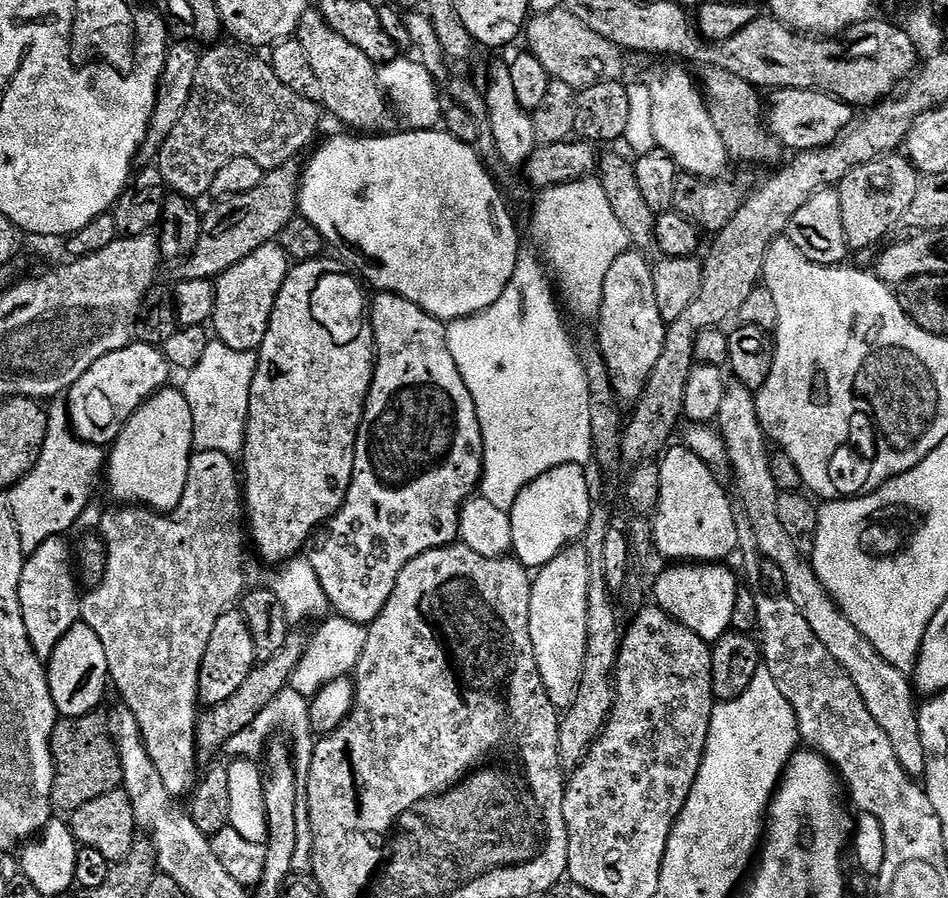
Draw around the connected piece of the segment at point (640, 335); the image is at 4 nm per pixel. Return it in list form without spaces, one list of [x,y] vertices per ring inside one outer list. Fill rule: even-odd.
[[[636,250],[623,252],[621,256],[614,258],[614,266],[610,266],[606,282],[602,286],[602,302],[598,313],[598,349],[605,360],[613,390],[620,402],[635,402],[640,399],[666,346],[668,324],[664,322],[662,314],[658,314],[658,302],[654,298],[652,264],[646,257],[648,256]]]

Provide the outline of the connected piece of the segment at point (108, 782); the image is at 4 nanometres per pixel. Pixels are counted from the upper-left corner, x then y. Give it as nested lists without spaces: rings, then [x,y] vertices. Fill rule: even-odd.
[[[95,711],[89,716],[61,719],[52,735],[52,757],[56,763],[52,802],[65,814],[76,812],[86,806],[86,802],[94,802],[94,798],[102,798],[102,794],[117,791],[124,783],[120,750],[112,739],[109,721],[100,715]]]

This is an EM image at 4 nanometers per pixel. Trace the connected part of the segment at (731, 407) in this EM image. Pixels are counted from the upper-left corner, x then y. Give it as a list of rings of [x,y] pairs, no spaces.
[[[736,382],[733,385],[733,388],[731,385],[725,391],[720,403],[718,436],[724,442],[724,451],[728,453],[727,467],[732,468],[736,492],[744,503],[745,514],[748,515],[745,517],[752,528],[755,551],[780,571],[780,576],[784,579],[783,595],[794,602],[794,606],[798,606],[806,622],[810,622],[810,628],[814,630],[818,642],[822,642],[822,646],[830,650],[830,654],[846,670],[854,686],[858,686],[862,702],[866,702],[866,708],[870,710],[870,714],[874,714],[878,726],[886,730],[886,738],[890,738],[902,770],[906,770],[910,777],[923,777],[926,754],[922,750],[918,700],[914,695],[913,685],[905,673],[890,666],[890,662],[886,662],[886,658],[882,658],[878,650],[874,650],[874,646],[857,630],[854,622],[850,622],[850,618],[846,618],[846,614],[840,611],[840,607],[812,568],[811,559],[805,553],[804,556],[800,553],[801,545],[790,538],[786,526],[782,526],[782,518],[778,518],[778,498],[781,491],[776,488],[771,473],[770,441],[756,413],[756,397],[753,389],[744,384]]]

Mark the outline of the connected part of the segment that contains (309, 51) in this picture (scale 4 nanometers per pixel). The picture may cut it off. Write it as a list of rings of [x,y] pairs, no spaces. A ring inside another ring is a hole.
[[[310,10],[302,14],[300,24],[296,27],[296,41],[306,50],[306,58],[310,58],[310,67],[320,83],[323,107],[336,120],[345,124],[345,129],[355,130],[360,134],[372,134],[388,120],[390,101],[381,88],[377,76],[377,65],[372,63],[358,46],[346,42],[340,33],[324,21],[318,10]],[[328,107],[328,108],[327,108]],[[357,128],[357,129],[356,129]]]

